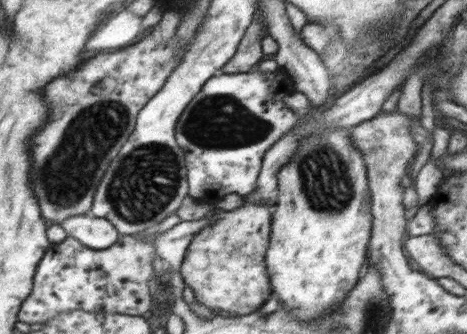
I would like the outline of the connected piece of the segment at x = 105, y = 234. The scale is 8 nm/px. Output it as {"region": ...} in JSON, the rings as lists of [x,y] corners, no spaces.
{"region":[[[89,213],[70,215],[60,226],[67,236],[94,250],[105,250],[115,245],[121,235],[109,220],[95,218]]]}

